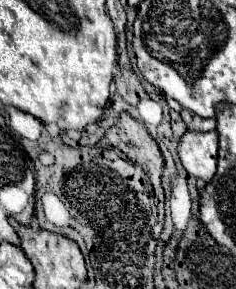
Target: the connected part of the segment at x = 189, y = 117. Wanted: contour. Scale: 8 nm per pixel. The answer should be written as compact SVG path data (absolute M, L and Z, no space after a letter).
M187 109L181 111L181 117L183 117L183 121L185 121L189 131L203 131L205 133L205 131L213 131L215 125L217 125L213 117L205 119L205 117L199 117L199 115L195 115L195 113L187 111Z

